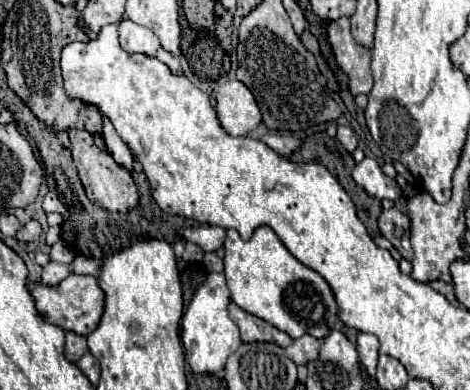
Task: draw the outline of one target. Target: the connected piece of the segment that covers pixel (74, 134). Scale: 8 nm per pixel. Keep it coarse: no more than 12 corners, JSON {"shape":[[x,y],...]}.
{"shape":[[72,129],[72,161],[86,195],[108,211],[138,205],[132,175]]}

